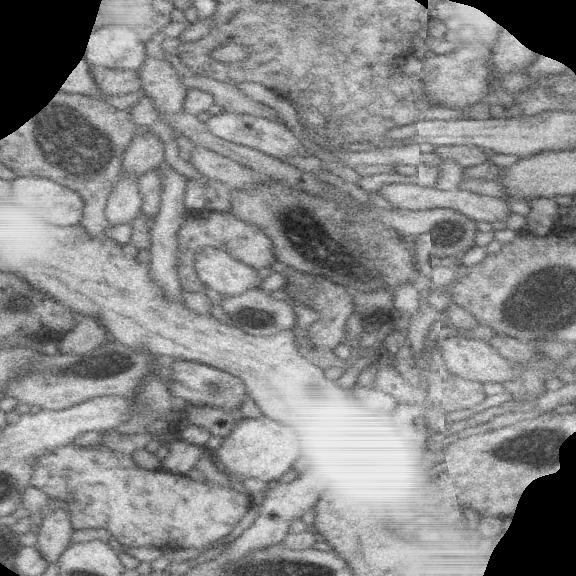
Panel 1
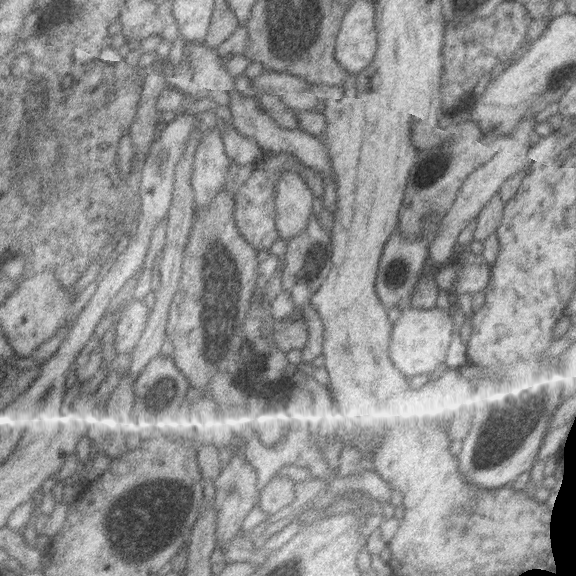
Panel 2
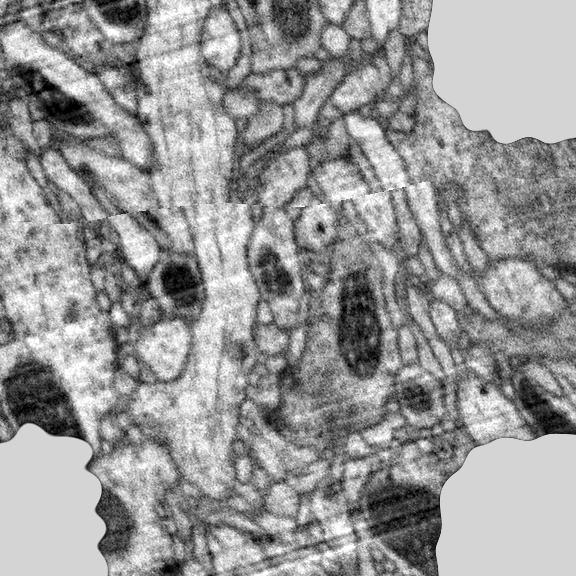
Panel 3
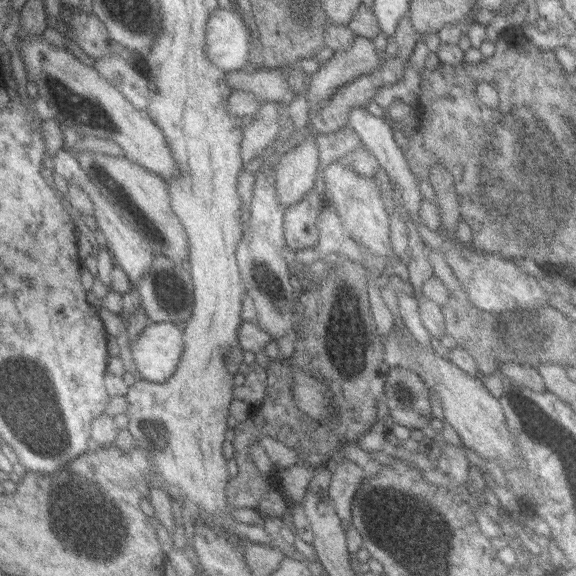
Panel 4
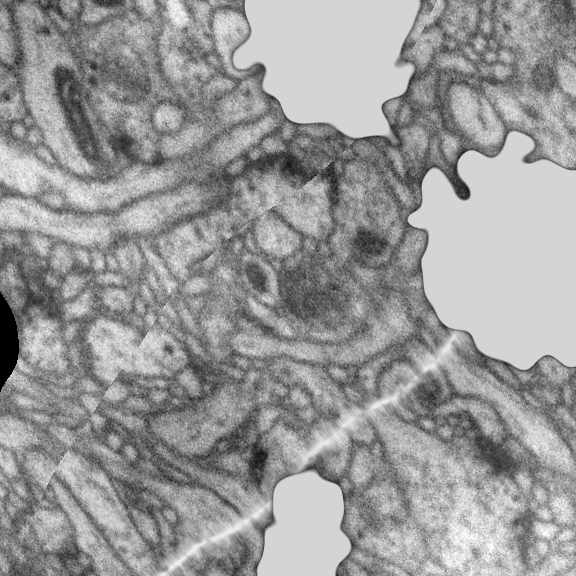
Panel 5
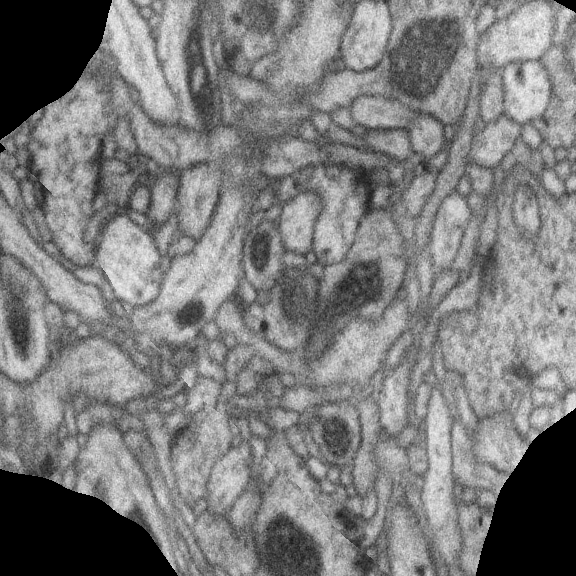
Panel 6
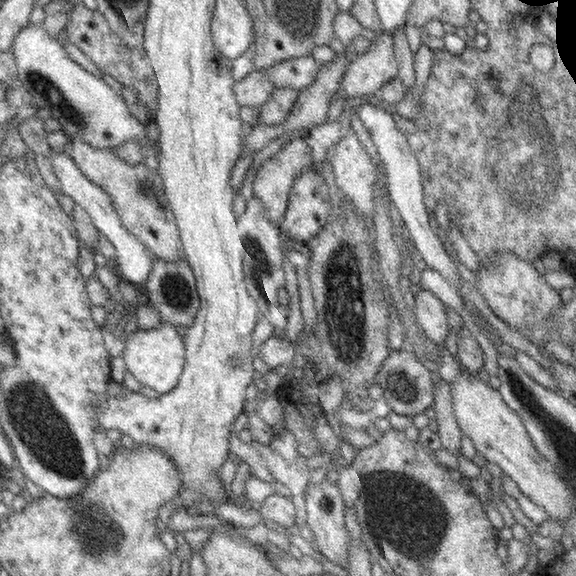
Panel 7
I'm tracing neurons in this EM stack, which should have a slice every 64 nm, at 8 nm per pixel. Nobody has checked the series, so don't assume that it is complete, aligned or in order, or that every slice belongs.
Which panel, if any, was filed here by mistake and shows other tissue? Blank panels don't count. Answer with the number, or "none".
none

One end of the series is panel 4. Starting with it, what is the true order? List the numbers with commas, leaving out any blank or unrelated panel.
4, 3, 7, 2, 1, 6, 5

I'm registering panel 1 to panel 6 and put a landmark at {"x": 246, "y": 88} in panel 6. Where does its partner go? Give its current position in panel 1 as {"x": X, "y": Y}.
{"x": 94, "y": 322}

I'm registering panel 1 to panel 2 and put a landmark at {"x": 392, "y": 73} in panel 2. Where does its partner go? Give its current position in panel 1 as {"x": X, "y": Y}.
{"x": 60, "y": 252}

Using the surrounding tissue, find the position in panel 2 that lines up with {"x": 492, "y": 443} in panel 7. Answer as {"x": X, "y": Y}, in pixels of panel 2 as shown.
{"x": 58, "y": 451}

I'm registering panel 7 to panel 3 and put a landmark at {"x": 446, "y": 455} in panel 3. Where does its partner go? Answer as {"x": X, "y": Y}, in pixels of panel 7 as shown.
{"x": 431, "y": 445}

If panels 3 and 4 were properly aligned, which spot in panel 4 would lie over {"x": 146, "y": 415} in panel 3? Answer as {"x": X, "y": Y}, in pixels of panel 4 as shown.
{"x": 136, "y": 416}

